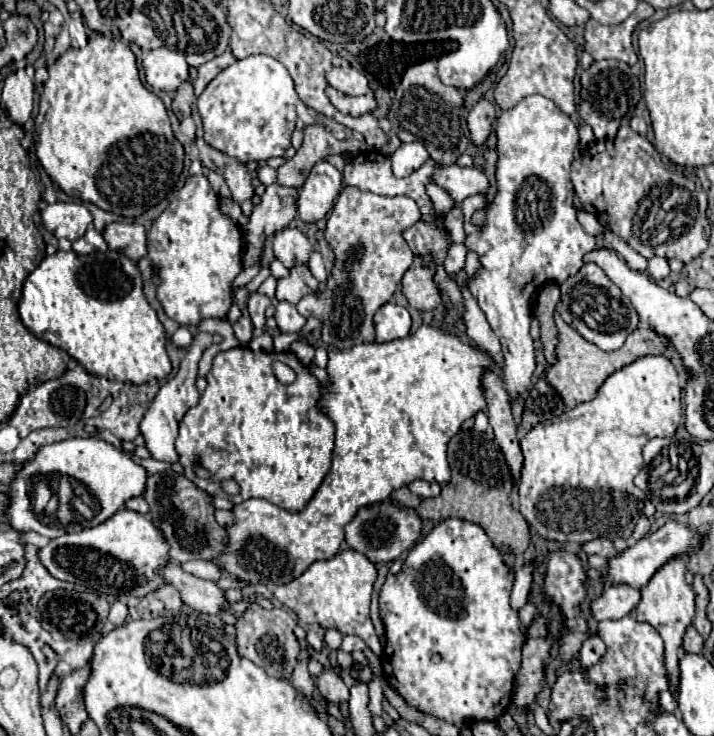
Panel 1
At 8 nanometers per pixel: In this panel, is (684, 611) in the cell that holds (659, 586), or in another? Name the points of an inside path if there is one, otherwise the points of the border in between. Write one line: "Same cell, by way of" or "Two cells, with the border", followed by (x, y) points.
Same cell, by way of (665, 605)

